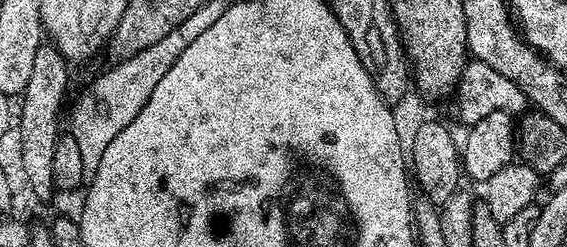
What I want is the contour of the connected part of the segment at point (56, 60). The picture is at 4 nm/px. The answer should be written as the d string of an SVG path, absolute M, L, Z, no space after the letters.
M43 44L35 52L35 61L31 68L31 80L27 80L25 93L20 95L21 114L19 110L20 141L23 144L24 167L30 176L31 186L38 199L45 200L55 194L51 176L53 157L59 137L57 130L57 113L61 110L61 101L65 98L65 89L69 86L70 63L52 44Z

